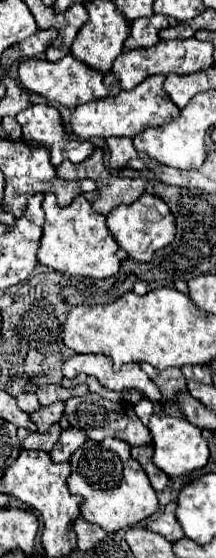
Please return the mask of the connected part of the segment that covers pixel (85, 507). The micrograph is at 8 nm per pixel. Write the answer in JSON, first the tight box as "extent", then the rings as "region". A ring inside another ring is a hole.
{"extent":[67,437,159,533],"region":[[[111,437],[105,439],[105,441],[87,439],[85,445],[81,445],[81,449],[77,449],[73,453],[73,459],[69,461],[71,463],[71,475],[67,477],[67,487],[73,495],[83,497],[83,501],[79,505],[81,517],[87,519],[89,523],[95,523],[95,525],[103,527],[107,533],[115,533],[115,531],[125,529],[125,527],[135,527],[143,519],[157,513],[157,509],[159,509],[157,493],[151,489],[147,473],[141,469],[141,465],[137,461],[133,461],[129,449],[131,447],[121,439],[111,439]]]}

